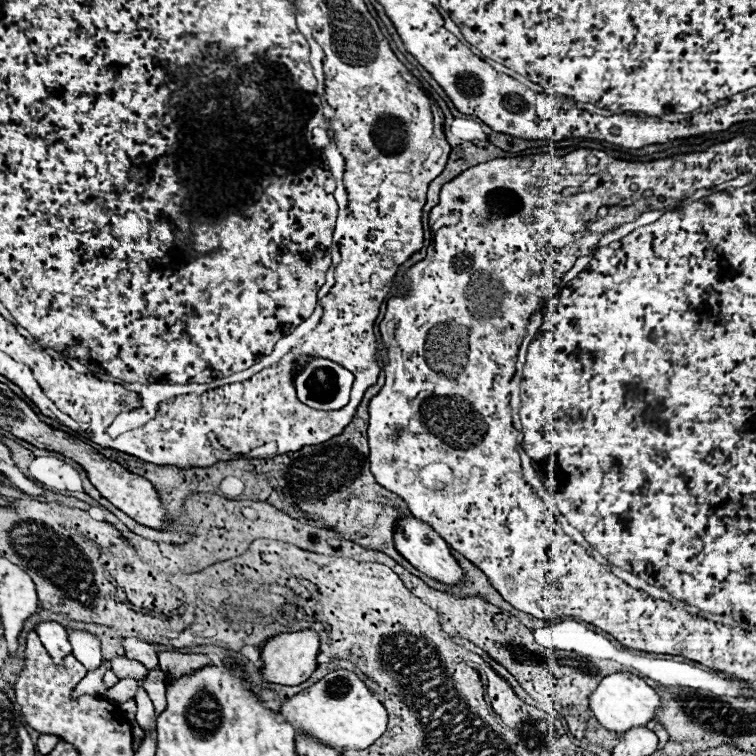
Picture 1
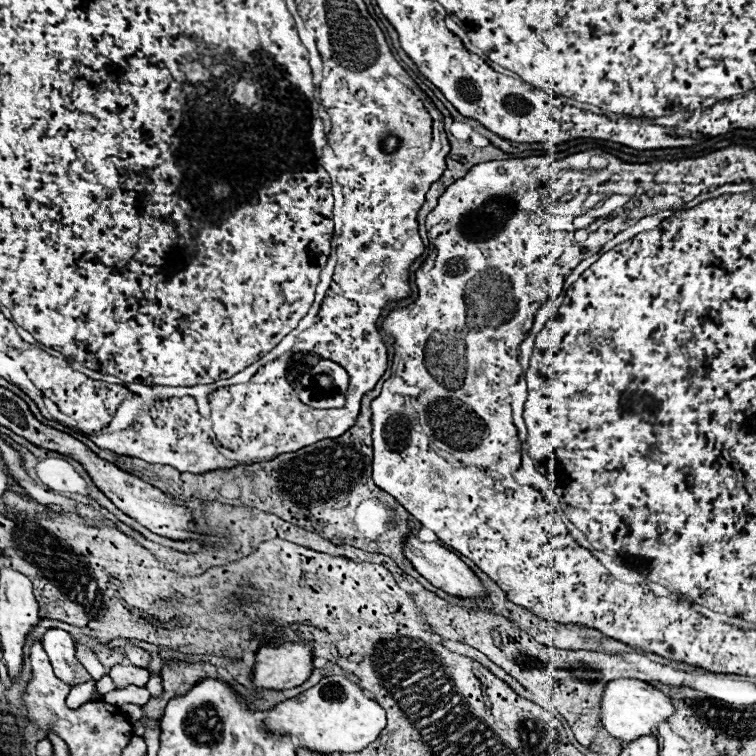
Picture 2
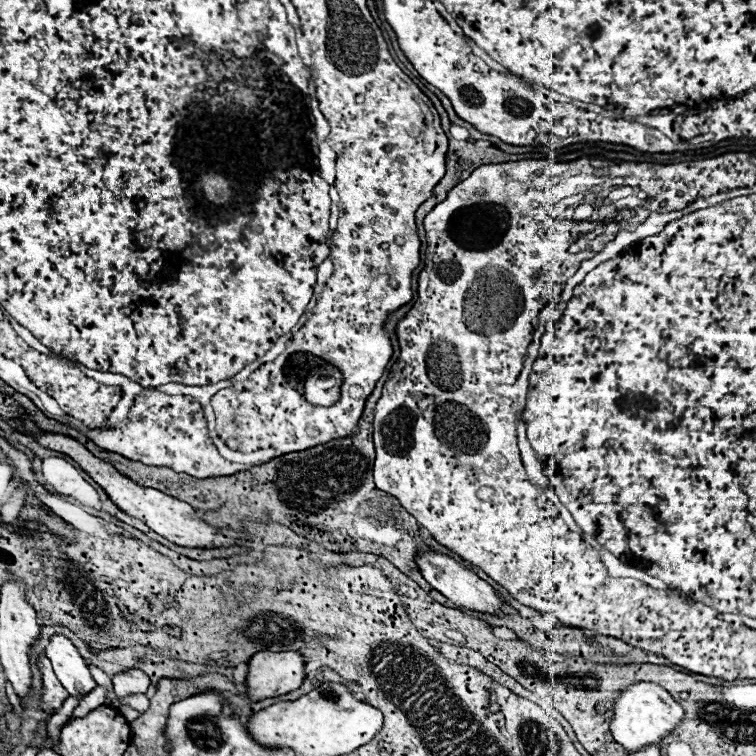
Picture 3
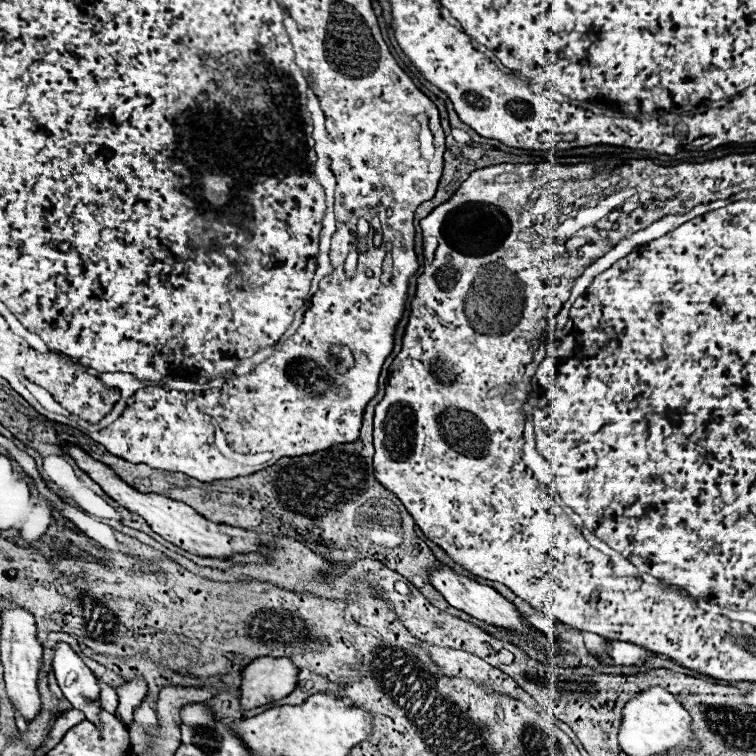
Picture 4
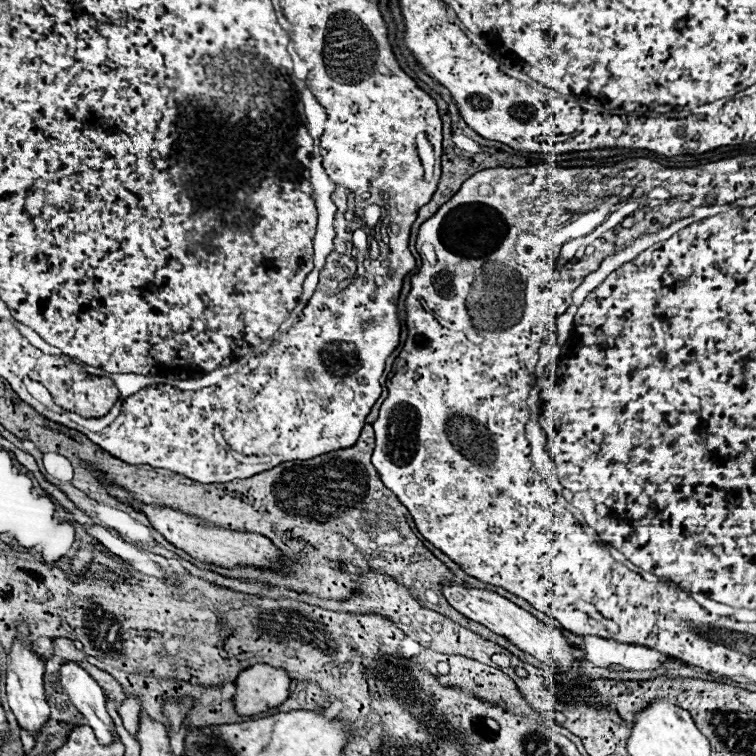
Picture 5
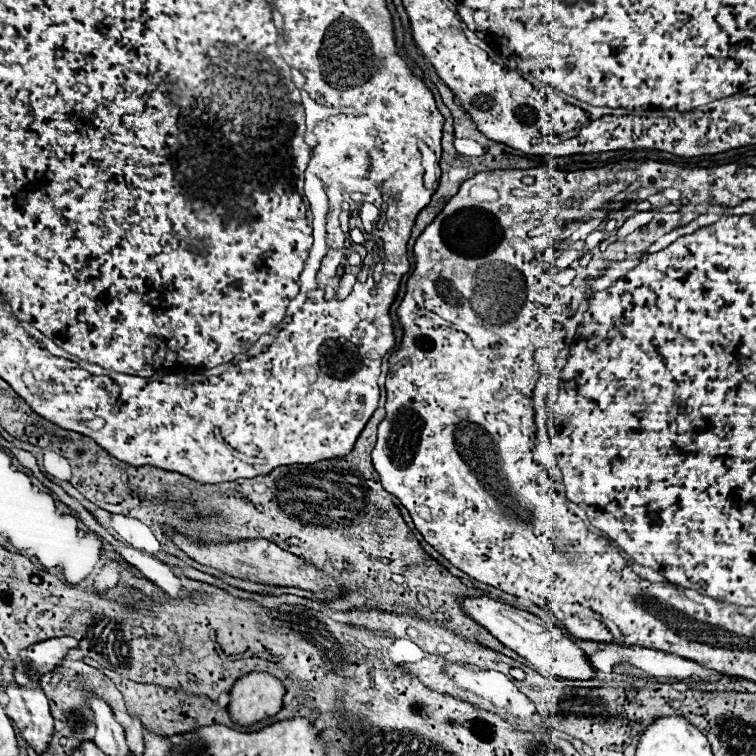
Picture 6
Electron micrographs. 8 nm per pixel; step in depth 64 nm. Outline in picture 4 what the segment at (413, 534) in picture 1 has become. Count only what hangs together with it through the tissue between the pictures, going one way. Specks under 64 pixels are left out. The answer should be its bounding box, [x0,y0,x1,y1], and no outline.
[430,564,528,632]

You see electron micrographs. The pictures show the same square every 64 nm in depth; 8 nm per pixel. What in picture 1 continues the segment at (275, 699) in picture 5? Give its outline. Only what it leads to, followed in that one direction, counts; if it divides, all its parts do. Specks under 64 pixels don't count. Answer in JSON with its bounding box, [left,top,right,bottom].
[262,630,320,686]

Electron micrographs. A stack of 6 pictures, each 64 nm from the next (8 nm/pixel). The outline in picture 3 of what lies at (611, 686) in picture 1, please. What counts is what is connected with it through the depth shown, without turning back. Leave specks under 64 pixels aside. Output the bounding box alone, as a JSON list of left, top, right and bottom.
[610,682,684,752]

